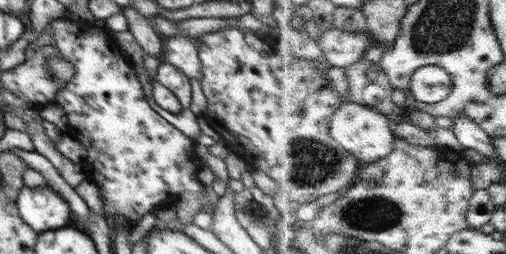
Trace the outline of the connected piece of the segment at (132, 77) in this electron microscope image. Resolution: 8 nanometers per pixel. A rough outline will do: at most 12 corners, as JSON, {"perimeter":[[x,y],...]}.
{"perimeter":[[58,18],[55,102],[104,216],[198,194],[196,141],[145,100],[123,49]]}

